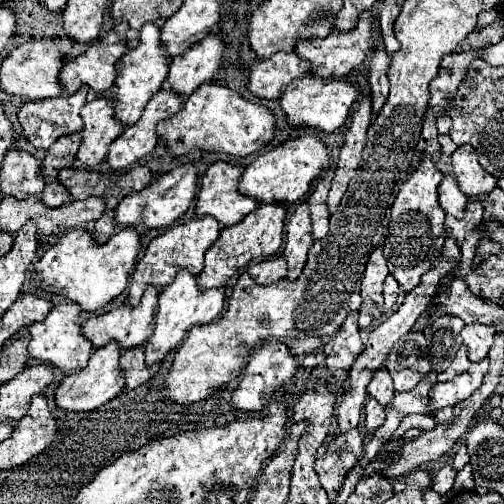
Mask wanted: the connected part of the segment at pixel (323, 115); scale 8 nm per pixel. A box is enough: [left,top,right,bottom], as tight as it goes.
[281,75,361,131]

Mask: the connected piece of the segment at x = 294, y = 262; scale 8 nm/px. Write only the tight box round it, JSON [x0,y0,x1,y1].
[283,209,313,281]

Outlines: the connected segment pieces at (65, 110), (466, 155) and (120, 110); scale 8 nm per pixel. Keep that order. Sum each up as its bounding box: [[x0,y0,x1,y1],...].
[[17,87,89,149],[451,145,497,199],[115,23,171,125]]

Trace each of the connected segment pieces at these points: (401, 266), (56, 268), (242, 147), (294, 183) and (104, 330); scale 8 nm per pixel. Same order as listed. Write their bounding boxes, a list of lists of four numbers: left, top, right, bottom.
[[383,155,445,291],[33,227,141,311],[157,83,275,157],[239,131,331,203],[83,285,159,349]]

